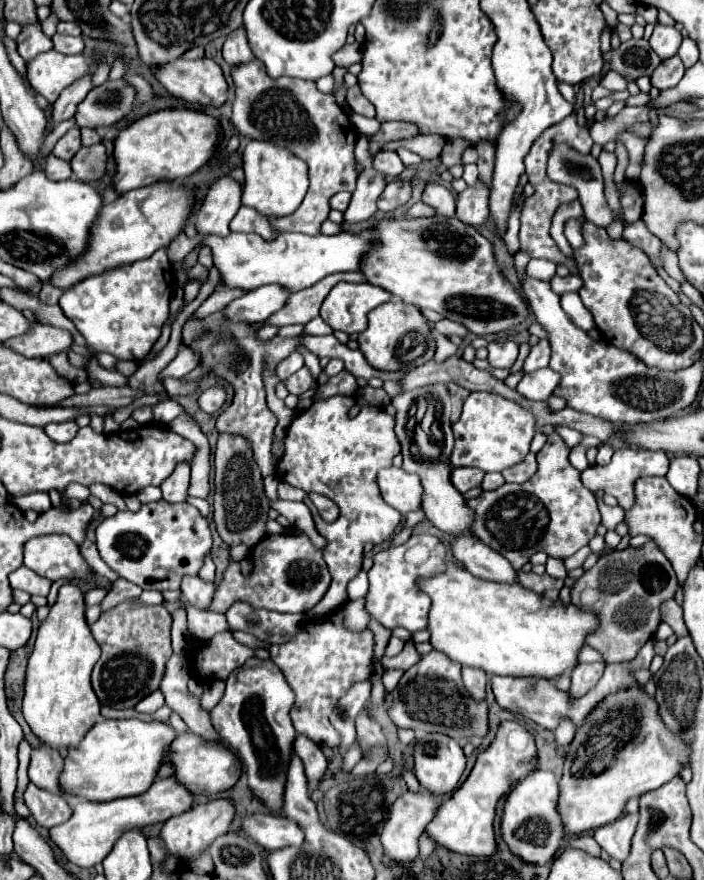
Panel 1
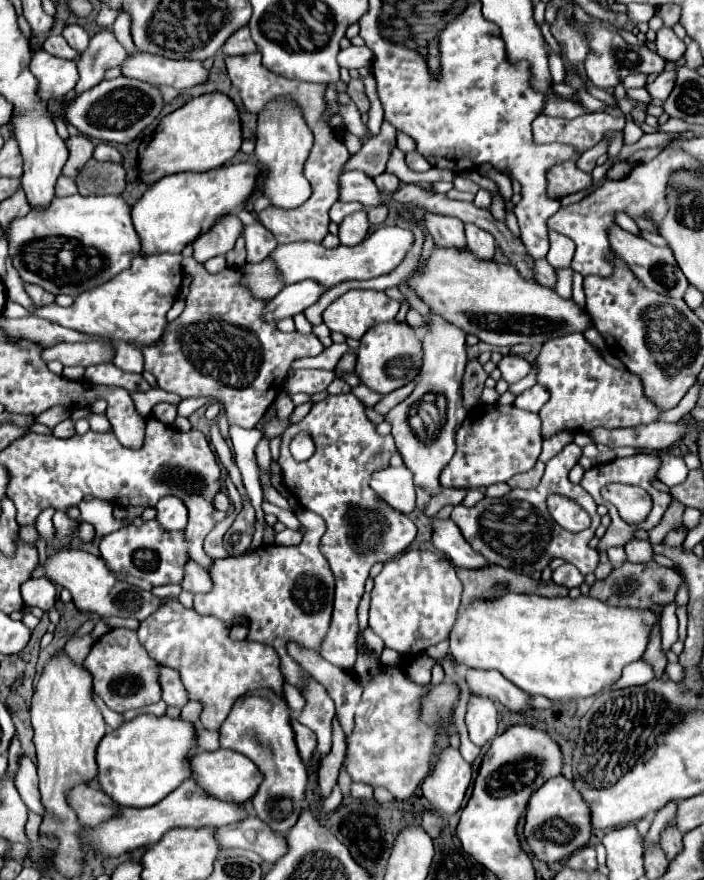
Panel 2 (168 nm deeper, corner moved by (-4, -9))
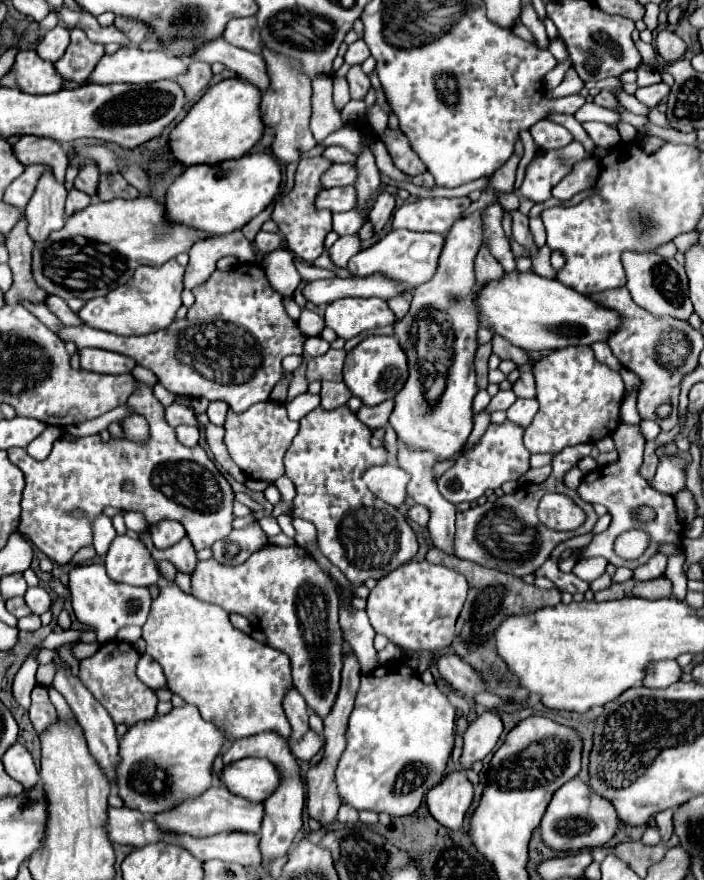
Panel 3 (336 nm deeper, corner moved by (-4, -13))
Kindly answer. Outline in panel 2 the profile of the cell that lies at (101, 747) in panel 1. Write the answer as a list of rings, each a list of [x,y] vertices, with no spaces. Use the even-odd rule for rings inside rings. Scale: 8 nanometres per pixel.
[[[139,714],[105,734],[97,750],[99,784],[123,808],[147,808],[161,802],[183,780],[191,778],[189,752],[197,748],[197,730],[189,720]]]

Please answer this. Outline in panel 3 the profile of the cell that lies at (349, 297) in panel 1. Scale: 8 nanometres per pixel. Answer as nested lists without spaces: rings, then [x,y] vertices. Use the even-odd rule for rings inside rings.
[[[341,298],[331,302],[325,310],[325,326],[335,330],[343,340],[393,322],[395,314],[383,298]]]

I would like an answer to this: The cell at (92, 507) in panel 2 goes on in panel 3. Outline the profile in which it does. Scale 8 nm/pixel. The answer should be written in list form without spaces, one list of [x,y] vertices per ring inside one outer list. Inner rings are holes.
[[[99,514],[93,518],[93,548],[97,550],[97,554],[105,554],[111,540],[117,536],[113,524],[111,524],[111,518],[105,516],[105,514]]]

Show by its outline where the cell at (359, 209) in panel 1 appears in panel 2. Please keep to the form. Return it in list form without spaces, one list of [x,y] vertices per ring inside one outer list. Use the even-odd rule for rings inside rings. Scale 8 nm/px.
[[[355,212],[339,224],[339,240],[343,246],[355,246],[359,244],[369,232],[369,222],[365,212]]]

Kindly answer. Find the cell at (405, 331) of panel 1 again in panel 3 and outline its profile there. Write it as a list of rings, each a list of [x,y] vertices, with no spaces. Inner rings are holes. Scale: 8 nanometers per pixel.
[[[371,334],[361,344],[357,344],[345,358],[343,382],[353,392],[353,396],[361,398],[367,406],[377,406],[389,398],[395,398],[395,394],[407,382],[407,356],[397,338]]]

